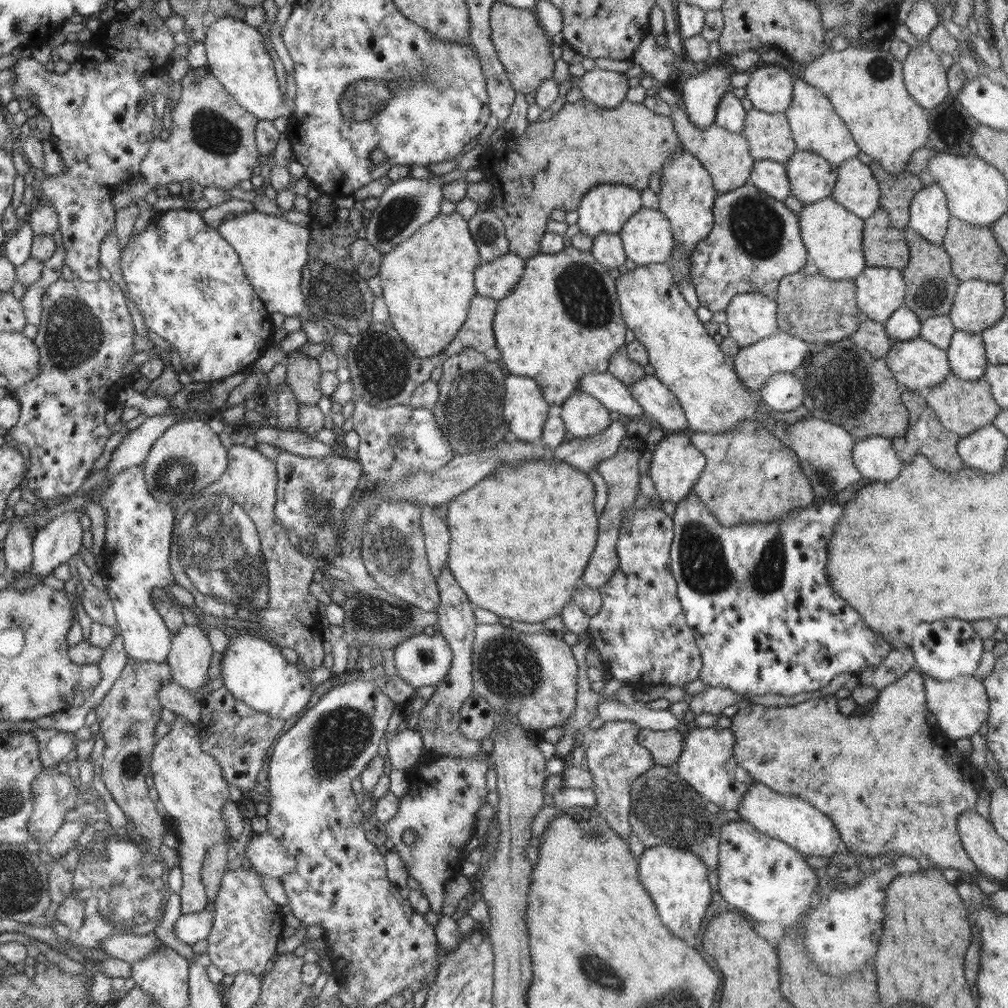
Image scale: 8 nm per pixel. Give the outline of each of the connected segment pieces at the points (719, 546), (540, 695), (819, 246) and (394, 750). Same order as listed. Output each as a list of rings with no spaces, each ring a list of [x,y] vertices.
[[[693,492],[677,502],[673,517],[673,541],[671,542],[670,569],[677,583],[677,595],[681,602],[682,613],[687,624],[695,636],[695,643],[701,654],[702,668],[697,678],[708,687],[728,687],[732,692],[740,694],[745,698],[768,693],[778,694],[785,697],[793,697],[804,692],[814,692],[828,686],[833,678],[842,672],[858,674],[863,668],[876,666],[882,662],[882,658],[887,656],[893,646],[887,640],[881,638],[881,634],[870,629],[858,611],[852,608],[843,598],[841,598],[830,585],[828,577],[828,541],[835,529],[837,520],[843,513],[843,507],[838,503],[830,504],[824,500],[816,498],[806,508],[795,508],[785,515],[780,516],[774,523],[740,523],[725,527],[708,510],[703,500]]]
[[[478,624],[474,636],[474,693],[486,699],[499,716],[507,710],[524,730],[543,733],[565,724],[574,712],[578,690],[578,667],[570,645],[551,632],[526,634],[500,624]]]
[[[832,196],[804,205],[799,218],[804,246],[822,276],[832,280],[853,280],[867,267],[862,250],[864,221],[838,204]]]
[[[415,729],[387,734],[388,758],[394,769],[410,771],[419,763],[426,750],[422,737]]]

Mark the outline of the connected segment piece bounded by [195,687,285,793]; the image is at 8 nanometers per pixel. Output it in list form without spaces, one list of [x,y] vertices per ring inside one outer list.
[[[225,687],[208,693],[201,704],[200,722],[195,726],[200,736],[200,748],[216,759],[218,766],[221,766],[223,779],[228,784],[242,792],[259,791],[256,776],[268,756],[268,750],[282,734],[285,720],[272,718],[268,713],[248,707],[242,700],[234,698]]]

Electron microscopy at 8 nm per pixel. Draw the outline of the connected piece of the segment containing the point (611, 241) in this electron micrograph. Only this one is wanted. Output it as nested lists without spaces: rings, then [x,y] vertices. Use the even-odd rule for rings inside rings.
[[[600,233],[593,236],[591,251],[593,257],[608,269],[624,270],[627,256],[618,233]]]

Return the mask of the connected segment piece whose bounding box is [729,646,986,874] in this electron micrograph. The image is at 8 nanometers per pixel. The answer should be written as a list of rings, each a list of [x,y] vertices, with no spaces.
[[[909,646],[904,648],[907,654],[903,656],[902,669],[906,672],[896,682],[892,682],[886,686],[884,690],[879,692],[877,697],[877,704],[867,713],[845,715],[840,712],[837,707],[837,698],[834,695],[824,696],[824,698],[812,698],[805,702],[798,703],[793,706],[764,706],[759,704],[738,703],[738,711],[731,718],[729,729],[734,735],[735,745],[733,748],[733,755],[736,762],[748,772],[756,783],[765,784],[774,792],[788,796],[796,796],[809,802],[814,808],[823,812],[828,818],[832,819],[834,827],[838,828],[840,838],[846,845],[848,851],[856,856],[871,856],[901,854],[902,856],[912,856],[919,862],[922,870],[928,867],[936,867],[941,870],[944,868],[955,868],[962,872],[970,872],[970,874],[977,874],[978,870],[975,864],[969,859],[966,854],[960,837],[958,836],[958,827],[956,821],[961,812],[967,810],[976,811],[975,806],[978,800],[978,795],[984,789],[976,789],[974,787],[972,778],[976,772],[974,767],[966,762],[966,758],[962,758],[958,752],[954,741],[949,739],[941,729],[936,725],[931,725],[926,721],[926,689],[924,689],[924,677],[926,674],[920,672],[915,666],[915,658]]]

